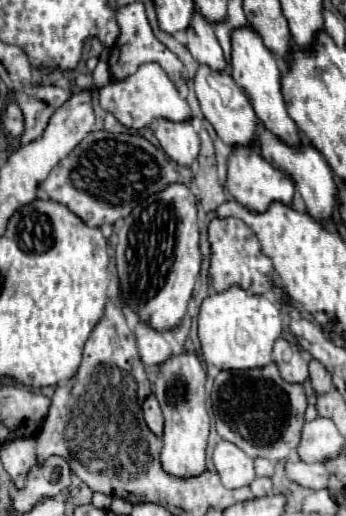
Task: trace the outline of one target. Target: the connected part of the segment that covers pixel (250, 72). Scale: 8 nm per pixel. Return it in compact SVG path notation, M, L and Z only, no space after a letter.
M252 26L234 28L230 34L230 42L232 42L232 72L230 74L234 82L242 88L242 92L248 96L250 104L254 106L256 116L264 122L264 126L268 126L268 130L272 130L272 134L280 134L284 142L296 142L296 138L300 138L300 132L294 120L286 112L286 104L280 92L280 68L278 68L276 56L264 46L260 34L252 30Z

